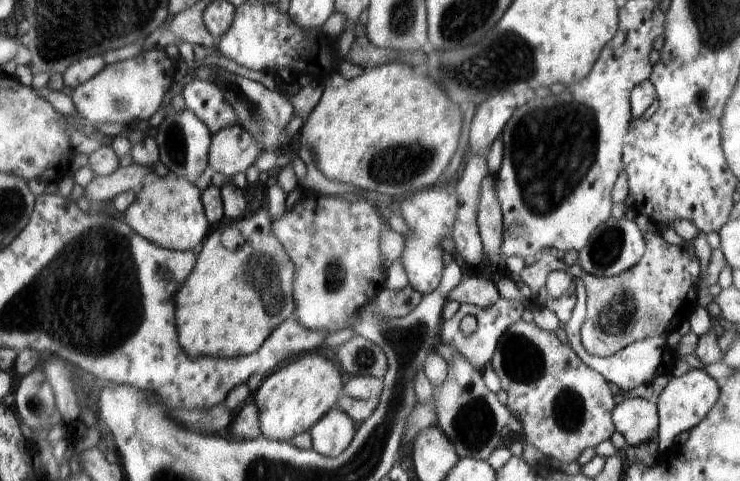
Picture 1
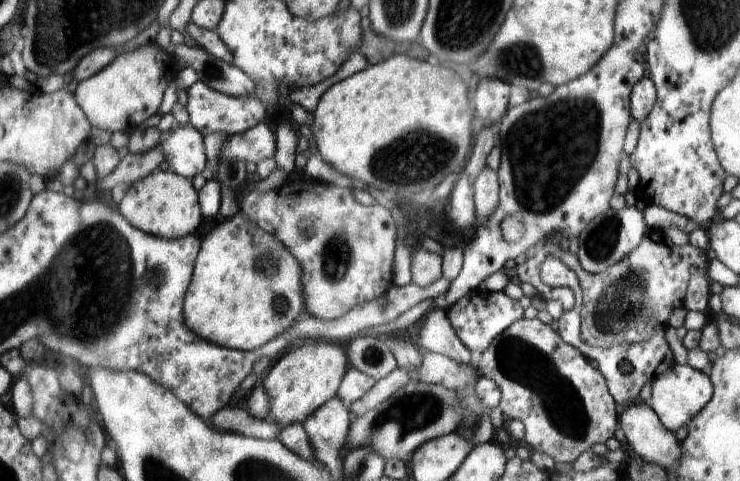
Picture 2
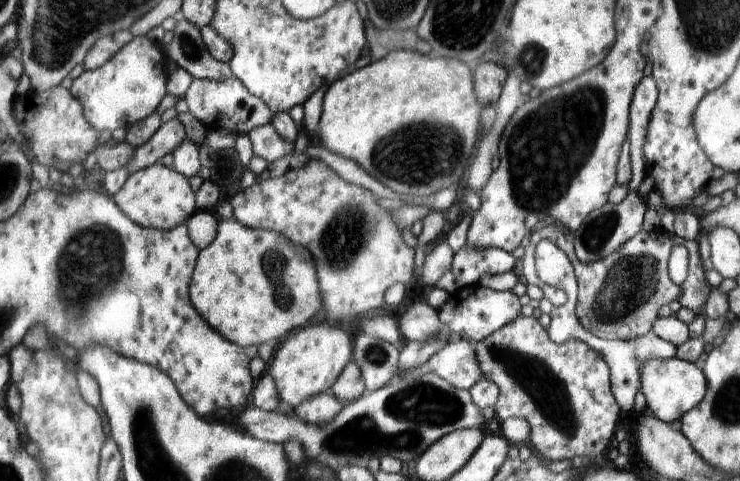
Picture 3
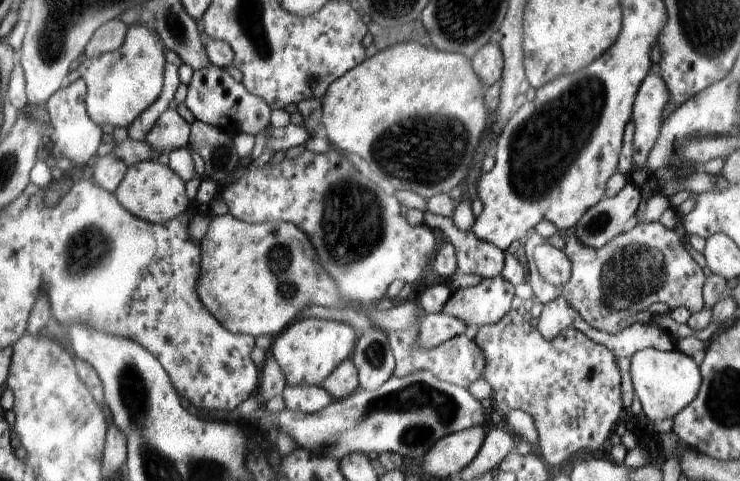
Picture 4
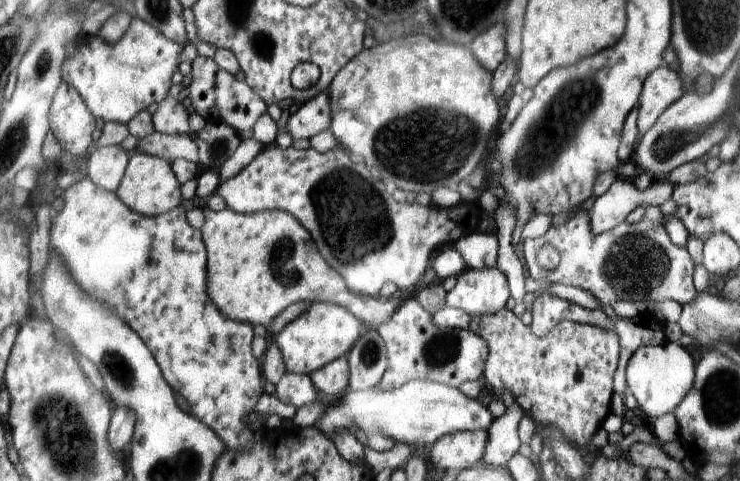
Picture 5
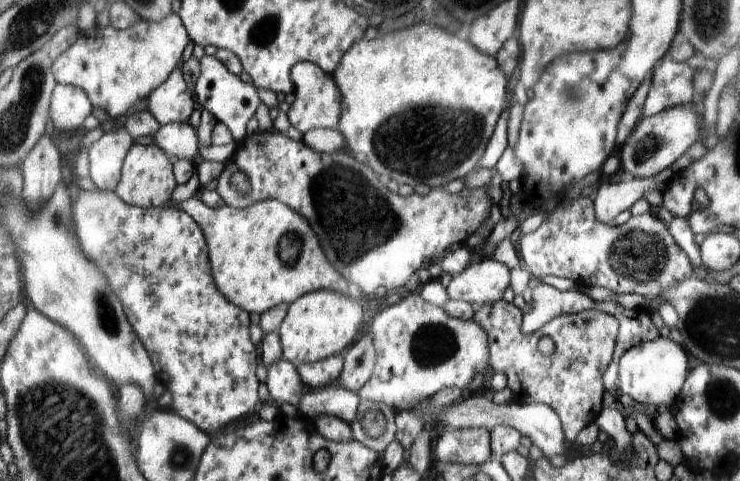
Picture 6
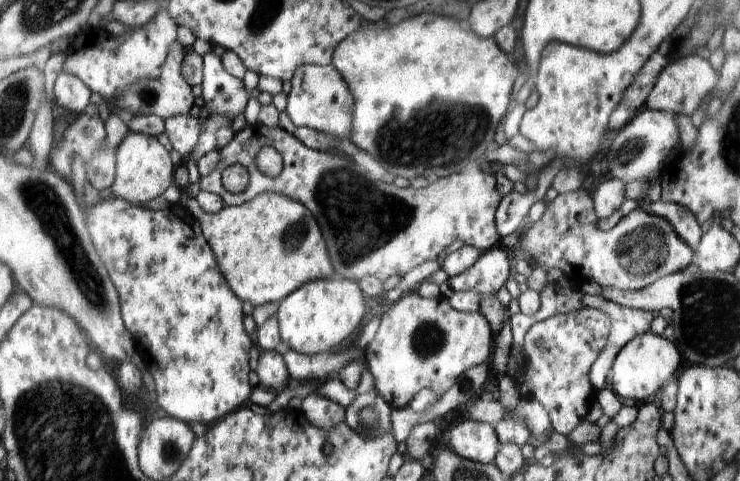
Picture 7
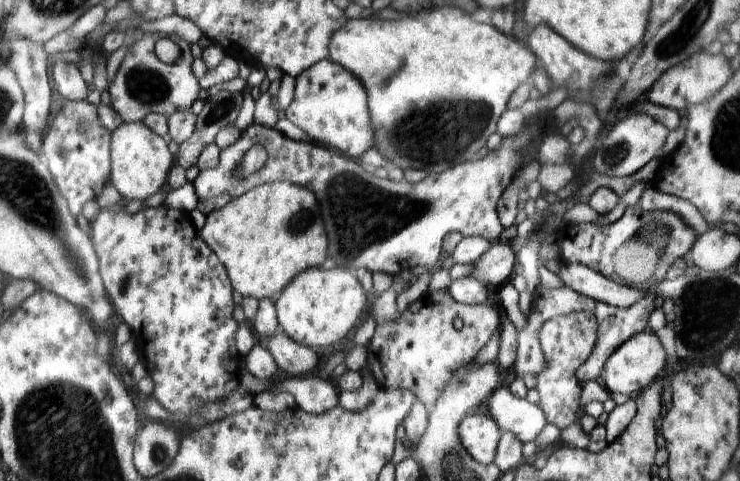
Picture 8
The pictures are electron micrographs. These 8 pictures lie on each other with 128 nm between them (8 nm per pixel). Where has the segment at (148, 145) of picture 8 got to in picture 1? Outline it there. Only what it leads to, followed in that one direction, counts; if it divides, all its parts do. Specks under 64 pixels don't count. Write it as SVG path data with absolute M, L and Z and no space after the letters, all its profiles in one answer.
M151 170L143 182L142 189L135 194L132 205L123 215L132 230L154 242L156 246L198 252L202 240L208 236L210 230L202 204L200 192L190 180L173 175L158 176L154 170Z

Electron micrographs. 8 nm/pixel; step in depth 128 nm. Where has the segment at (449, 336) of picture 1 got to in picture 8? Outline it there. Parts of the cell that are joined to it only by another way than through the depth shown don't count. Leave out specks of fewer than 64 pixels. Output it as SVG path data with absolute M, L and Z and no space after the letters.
M494 243L492 246L477 260L474 264L475 270L471 270L471 274L468 277L478 279L484 286L490 284L490 286L496 286L501 288L506 284L506 280L510 278L510 274L514 272L514 264L516 264L517 257L516 251L518 250L518 245L511 243Z

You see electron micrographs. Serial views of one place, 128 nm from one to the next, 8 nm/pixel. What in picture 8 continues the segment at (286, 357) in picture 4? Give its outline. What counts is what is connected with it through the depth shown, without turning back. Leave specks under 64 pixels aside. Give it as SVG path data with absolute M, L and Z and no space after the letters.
M318 267L303 270L274 300L280 331L296 343L312 349L342 340L354 328L366 304L360 282L348 269L340 267L335 267L332 272L326 272L325 269L322 272L322 268Z

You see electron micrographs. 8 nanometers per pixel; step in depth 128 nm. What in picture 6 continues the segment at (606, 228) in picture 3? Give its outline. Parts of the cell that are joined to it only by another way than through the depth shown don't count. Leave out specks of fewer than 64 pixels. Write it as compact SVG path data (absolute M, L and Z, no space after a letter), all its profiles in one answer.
M675 169L663 170L662 173L655 174L654 177L646 177L643 179L633 178L630 180L628 177L624 178L623 182L606 182L602 181L598 188L596 188L596 198L593 201L595 210L595 217L601 222L606 224L613 224L614 218L624 210L628 210L638 200L644 199L648 192L652 190L663 190L669 185L671 179L676 175Z

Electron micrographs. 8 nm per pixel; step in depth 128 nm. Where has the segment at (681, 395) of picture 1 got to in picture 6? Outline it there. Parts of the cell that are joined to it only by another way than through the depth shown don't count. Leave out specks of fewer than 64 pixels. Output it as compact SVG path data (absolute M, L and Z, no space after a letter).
M665 337L653 341L640 342L623 354L619 362L619 392L628 394L635 402L656 406L672 406L676 396L681 394L688 378L688 358L682 348Z

